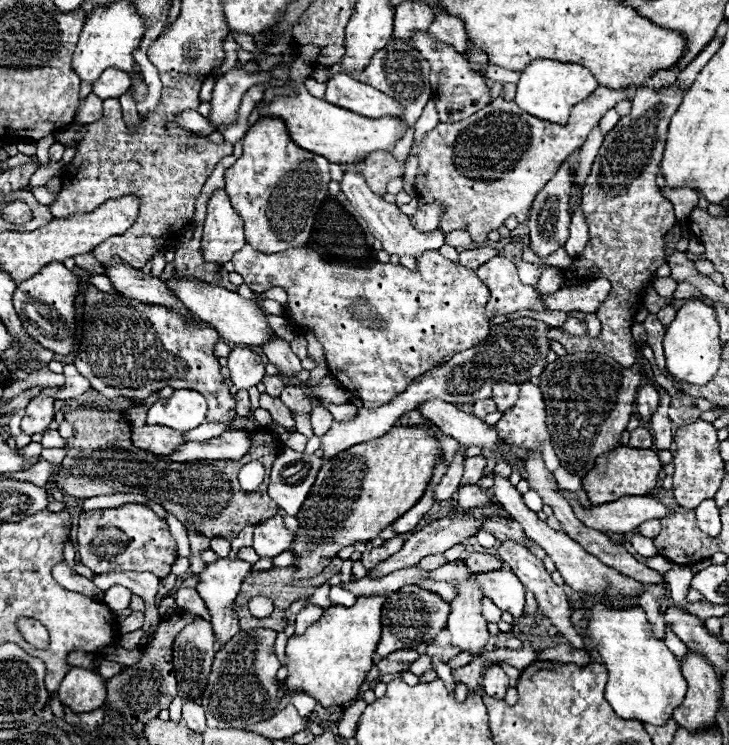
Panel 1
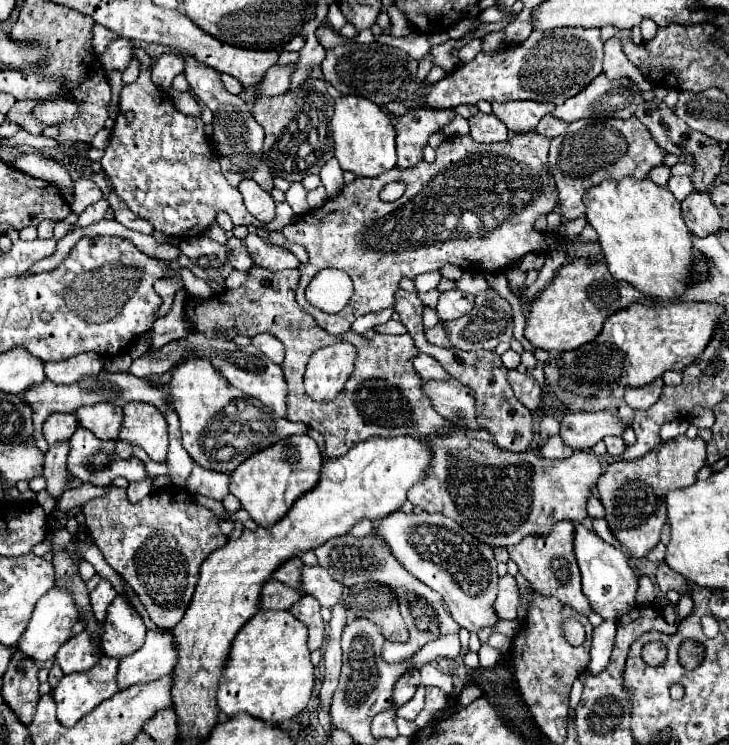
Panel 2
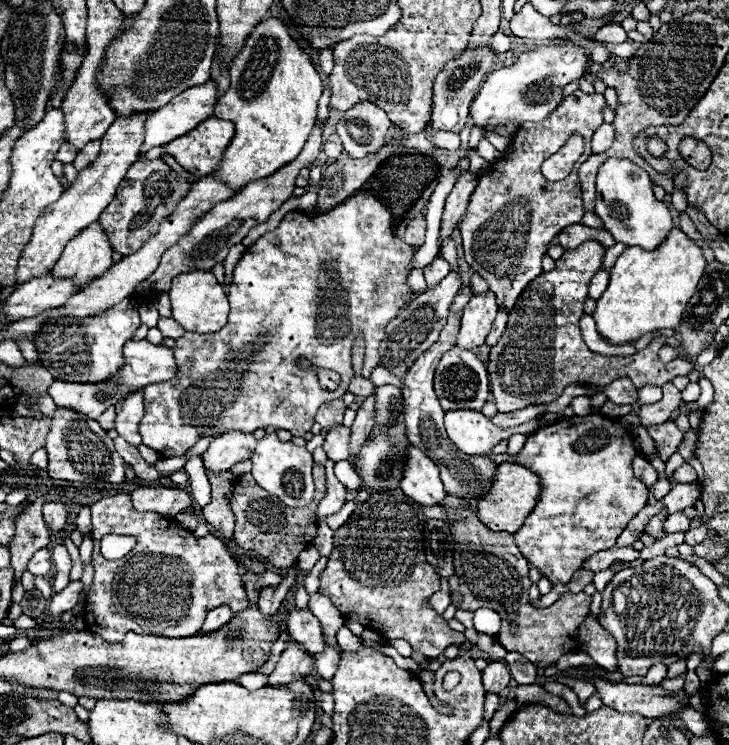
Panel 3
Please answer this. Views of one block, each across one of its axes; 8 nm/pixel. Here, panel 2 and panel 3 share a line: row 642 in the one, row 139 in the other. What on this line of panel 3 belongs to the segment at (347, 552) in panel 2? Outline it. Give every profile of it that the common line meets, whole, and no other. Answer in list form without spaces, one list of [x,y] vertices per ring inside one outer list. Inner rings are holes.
[[[484,46],[478,50],[464,50],[460,58],[450,60],[446,64],[446,68],[436,76],[436,84],[434,84],[434,106],[432,106],[432,120],[426,126],[424,132],[416,134],[416,136],[404,136],[404,146],[408,148],[416,148],[422,152],[430,152],[434,148],[434,144],[426,138],[426,134],[430,130],[446,130],[446,132],[460,132],[466,124],[468,118],[468,108],[470,102],[474,100],[474,96],[478,94],[480,84],[484,82],[484,78],[488,76],[488,72],[498,64],[498,58],[494,56],[494,52]]]

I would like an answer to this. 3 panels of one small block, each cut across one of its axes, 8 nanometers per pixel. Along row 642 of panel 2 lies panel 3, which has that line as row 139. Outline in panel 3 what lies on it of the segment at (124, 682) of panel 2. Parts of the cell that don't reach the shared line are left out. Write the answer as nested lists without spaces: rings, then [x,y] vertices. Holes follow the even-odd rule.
[[[206,82],[202,86],[192,86],[190,90],[186,90],[184,94],[178,94],[170,104],[162,106],[160,110],[152,112],[146,118],[146,134],[144,134],[144,142],[140,148],[140,156],[144,156],[148,150],[156,148],[156,146],[164,146],[180,136],[184,136],[190,128],[196,128],[202,120],[210,118],[214,114],[214,106],[216,106],[216,96],[218,96],[218,88],[214,82]]]

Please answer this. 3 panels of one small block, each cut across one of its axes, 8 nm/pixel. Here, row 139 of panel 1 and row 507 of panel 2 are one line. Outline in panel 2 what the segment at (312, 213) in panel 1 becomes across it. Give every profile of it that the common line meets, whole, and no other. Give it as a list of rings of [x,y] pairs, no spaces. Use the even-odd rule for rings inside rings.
[[[308,434],[288,436],[266,450],[252,454],[244,460],[230,480],[230,492],[242,502],[242,508],[254,518],[258,526],[276,524],[294,504],[300,494],[308,492],[320,478],[322,456],[318,456],[318,444]]]

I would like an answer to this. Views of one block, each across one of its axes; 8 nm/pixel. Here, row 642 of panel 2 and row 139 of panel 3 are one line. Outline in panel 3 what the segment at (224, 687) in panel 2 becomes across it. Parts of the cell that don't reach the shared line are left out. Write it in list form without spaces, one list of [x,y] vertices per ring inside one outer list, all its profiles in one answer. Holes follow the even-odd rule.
[[[278,18],[262,20],[234,58],[230,88],[214,108],[216,118],[236,124],[236,134],[212,176],[226,182],[230,190],[240,192],[246,184],[272,176],[296,160],[314,128],[322,88],[322,80],[310,58],[288,36],[286,26]]]

